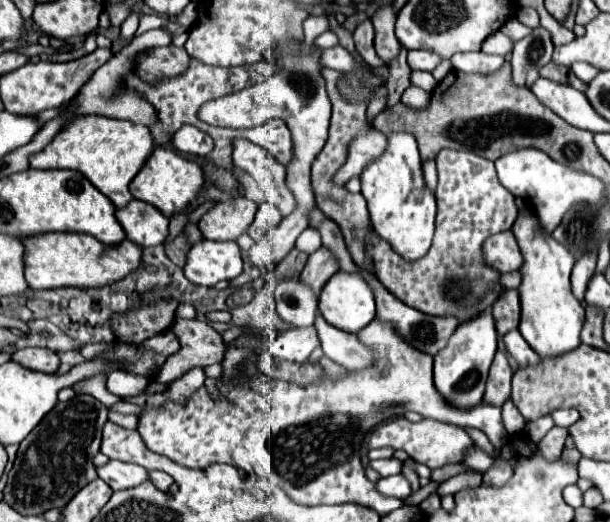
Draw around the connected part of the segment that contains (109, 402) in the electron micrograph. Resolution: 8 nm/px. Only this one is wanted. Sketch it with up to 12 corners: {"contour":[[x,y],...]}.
{"contour":[[98,374],[72,388],[92,395],[110,408],[121,398],[107,390],[106,375]]}

